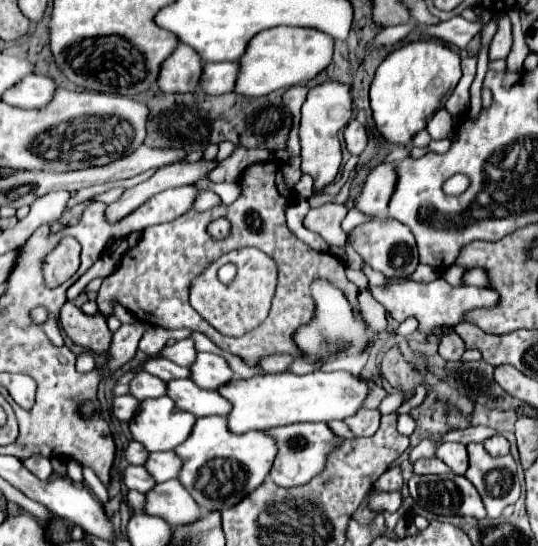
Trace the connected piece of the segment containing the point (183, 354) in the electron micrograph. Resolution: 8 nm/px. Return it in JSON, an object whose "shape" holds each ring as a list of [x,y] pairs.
{"shape":[[[183,339],[183,341],[177,341],[173,345],[165,345],[157,357],[163,357],[163,359],[169,359],[181,367],[189,367],[193,363],[193,357],[197,355],[195,347],[193,347],[193,341],[191,339]]]}

